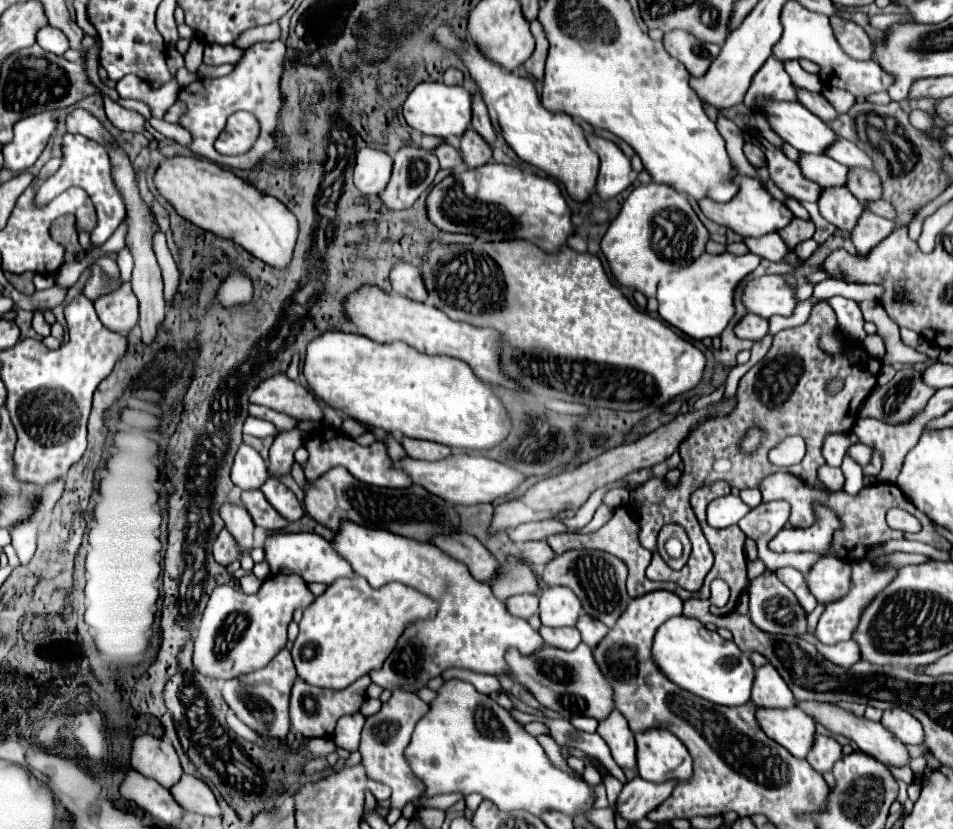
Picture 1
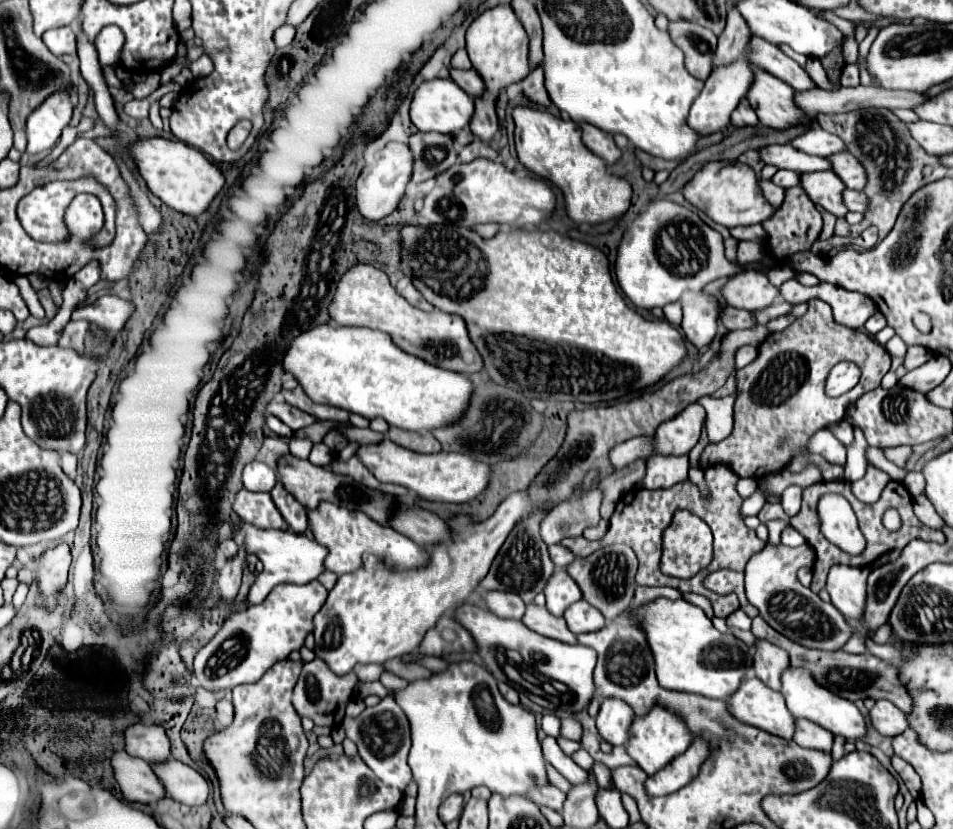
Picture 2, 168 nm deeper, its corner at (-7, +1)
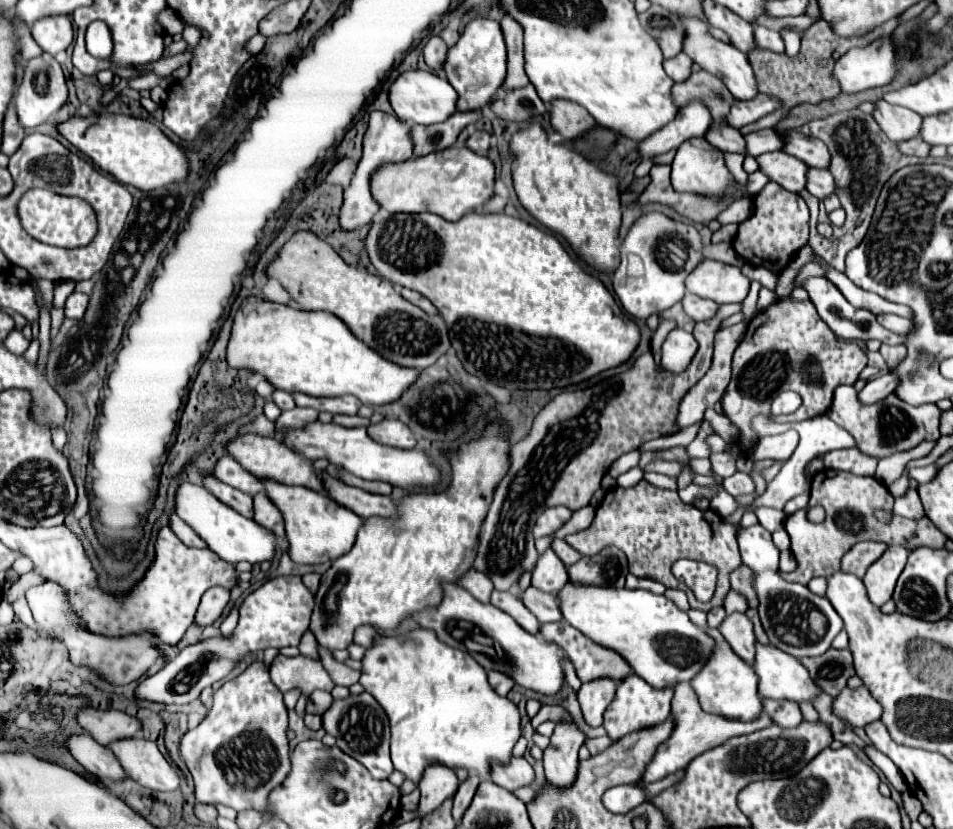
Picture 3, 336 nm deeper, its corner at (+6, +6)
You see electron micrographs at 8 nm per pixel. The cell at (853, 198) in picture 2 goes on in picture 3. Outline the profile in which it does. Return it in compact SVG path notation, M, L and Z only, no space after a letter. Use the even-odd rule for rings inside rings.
M809 168L809 186L807 186L807 190L813 196L817 196L819 200L825 200L831 194L835 194L835 180L833 180L831 172Z

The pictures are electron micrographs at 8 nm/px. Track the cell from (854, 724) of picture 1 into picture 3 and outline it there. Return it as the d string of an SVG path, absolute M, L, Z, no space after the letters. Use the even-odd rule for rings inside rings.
M757 644L755 672L759 676L761 698L813 704L821 694L821 688L811 680L805 666L779 648Z

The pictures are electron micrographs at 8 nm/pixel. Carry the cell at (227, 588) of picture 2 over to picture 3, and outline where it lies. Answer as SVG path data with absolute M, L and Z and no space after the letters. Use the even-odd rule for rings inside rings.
M225 586L209 588L201 598L201 604L199 604L197 614L195 614L195 622L199 626L213 624L221 616L227 602L229 602L229 590Z

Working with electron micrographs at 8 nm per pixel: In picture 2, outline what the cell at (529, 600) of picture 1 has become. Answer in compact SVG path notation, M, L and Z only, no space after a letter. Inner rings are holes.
M482 591L482 601L486 605L486 609L490 609L494 615L498 617L506 617L506 619L522 619L526 605L524 601L514 595L514 593L506 593L506 591Z

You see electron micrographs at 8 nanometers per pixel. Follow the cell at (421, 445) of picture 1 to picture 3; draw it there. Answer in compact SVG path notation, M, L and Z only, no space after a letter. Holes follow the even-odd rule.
M381 420L379 424L373 424L367 430L373 440L377 440L385 446L415 448L415 444L417 444L417 438L409 430L409 426L405 426L403 422L397 422L397 420Z

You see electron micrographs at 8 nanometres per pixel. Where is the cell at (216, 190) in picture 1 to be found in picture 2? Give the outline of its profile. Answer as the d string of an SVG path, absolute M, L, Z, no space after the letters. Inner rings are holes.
M148 137L132 143L128 151L138 167L138 173L146 181L150 193L180 213L194 217L204 213L224 185L224 175L220 173L220 169L212 165L200 151L182 141Z

